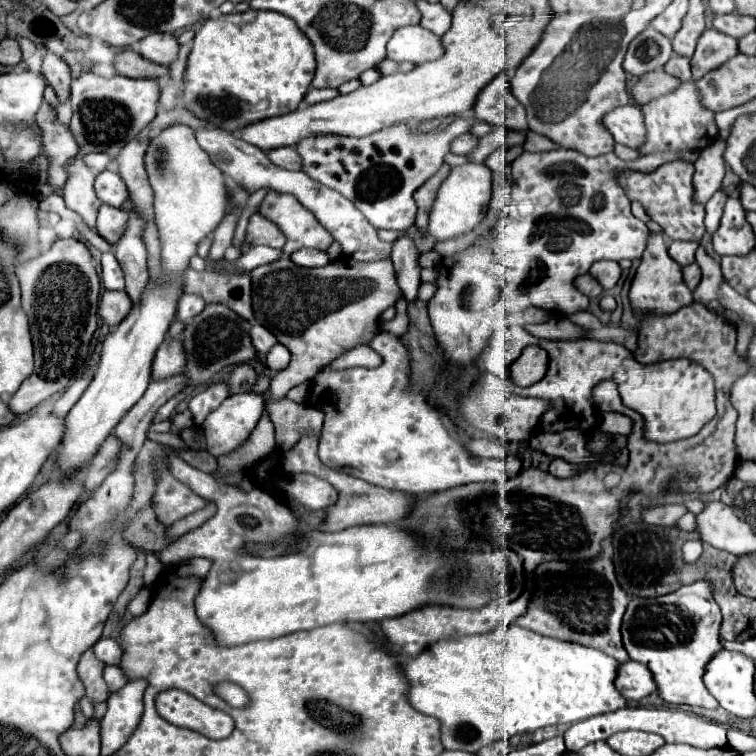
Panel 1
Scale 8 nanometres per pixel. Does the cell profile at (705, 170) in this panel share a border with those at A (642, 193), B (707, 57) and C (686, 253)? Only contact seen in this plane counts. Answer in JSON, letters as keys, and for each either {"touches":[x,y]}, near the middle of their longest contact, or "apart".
{"A":{"touches":[693,187]},"B":"apart","C":"apart"}

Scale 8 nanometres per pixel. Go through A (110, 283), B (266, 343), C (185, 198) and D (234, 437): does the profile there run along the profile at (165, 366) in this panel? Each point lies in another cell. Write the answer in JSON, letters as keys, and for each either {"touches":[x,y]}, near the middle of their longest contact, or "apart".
{"A":"apart","B":"apart","C":{"touches":[154,356]},"D":"apart"}

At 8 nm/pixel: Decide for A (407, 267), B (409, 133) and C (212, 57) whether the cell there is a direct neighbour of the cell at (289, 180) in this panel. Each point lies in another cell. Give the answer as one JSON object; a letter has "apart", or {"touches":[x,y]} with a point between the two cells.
{"A":{"touches":[390,250]},"B":{"touches":[341,195]},"C":{"touches":[221,129]}}

